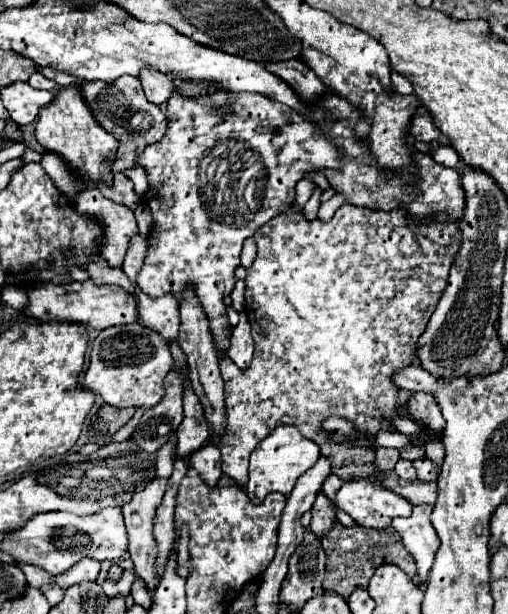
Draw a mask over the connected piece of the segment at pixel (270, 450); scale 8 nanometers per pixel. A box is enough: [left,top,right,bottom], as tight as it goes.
[245,425,321,503]

